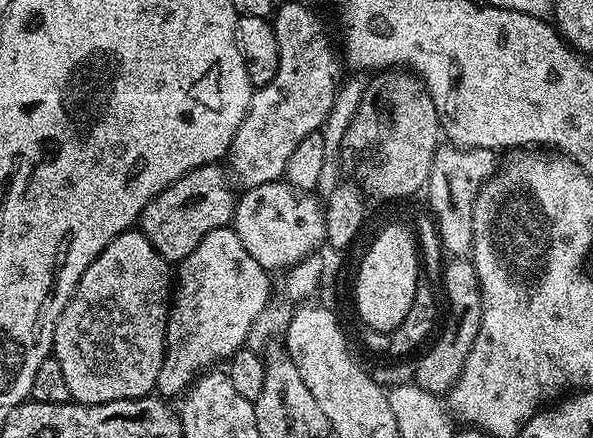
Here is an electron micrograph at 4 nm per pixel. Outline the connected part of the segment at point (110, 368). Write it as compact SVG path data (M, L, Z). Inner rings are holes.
M141 231L119 233L118 236L100 252L98 259L94 259L94 263L90 263L90 267L86 267L82 279L76 284L75 293L73 293L72 298L66 303L66 307L58 319L56 330L52 336L52 353L58 359L59 365L62 366L62 372L66 379L66 387L70 387L70 395L72 396L73 402L81 405L97 405L98 403L110 403L118 399L147 397L157 388L156 380L158 379L159 372L162 370L164 349L167 343L167 321L170 302L173 299L173 292L173 266L166 258L158 253L154 246L151 245L150 239Z

